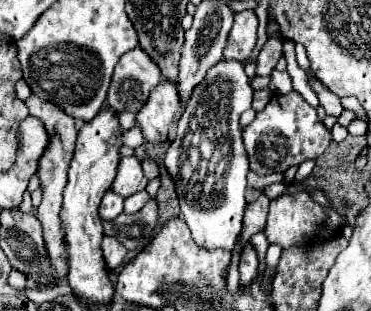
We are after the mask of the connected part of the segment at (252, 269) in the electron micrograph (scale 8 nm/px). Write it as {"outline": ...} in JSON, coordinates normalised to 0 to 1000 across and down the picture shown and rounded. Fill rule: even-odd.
{"outline":[[[677,778],[660,785],[655,817],[650,817],[650,842],[644,842],[644,881],[650,881],[650,913],[666,920],[687,887],[693,887],[693,810],[682,797]]]}

